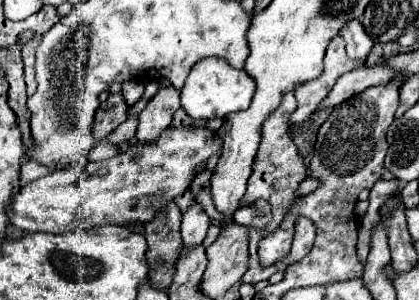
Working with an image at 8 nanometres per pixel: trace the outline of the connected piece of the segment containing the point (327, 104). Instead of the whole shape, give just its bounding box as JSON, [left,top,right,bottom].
[318,64,398,110]

